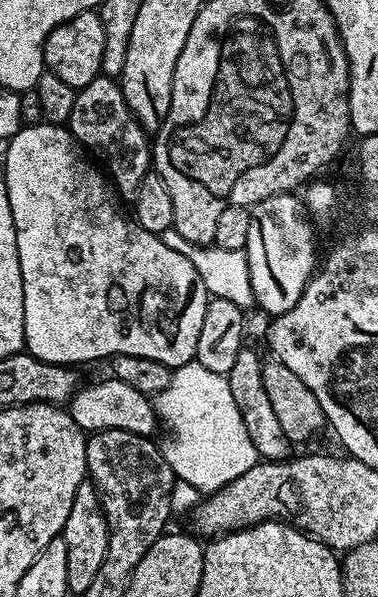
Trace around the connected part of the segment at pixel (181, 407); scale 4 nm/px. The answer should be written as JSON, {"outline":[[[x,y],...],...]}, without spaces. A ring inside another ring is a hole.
{"outline":[[[198,363],[183,365],[172,372],[169,387],[155,394],[153,398],[155,411],[160,422],[167,424],[171,438],[162,442],[163,458],[180,482],[183,481],[191,489],[196,489],[199,495],[215,493],[221,487],[233,483],[237,475],[245,475],[249,467],[258,465],[261,458],[257,447],[253,447],[253,439],[249,439],[249,431],[245,431],[245,419],[241,419],[241,411],[233,399],[233,391],[229,391],[226,376],[209,371]]]}

